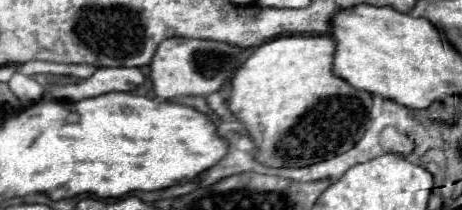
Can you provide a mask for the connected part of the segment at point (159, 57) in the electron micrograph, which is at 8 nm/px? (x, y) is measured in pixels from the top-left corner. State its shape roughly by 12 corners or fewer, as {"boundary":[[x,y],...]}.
{"boundary":[[168,38],[150,64],[154,92],[210,96],[244,48]]}

